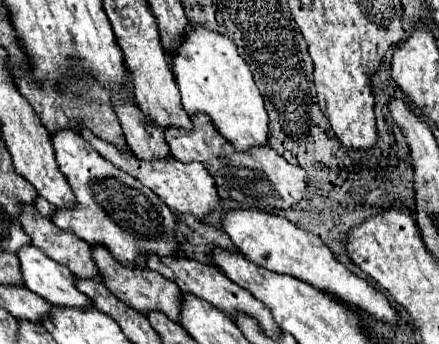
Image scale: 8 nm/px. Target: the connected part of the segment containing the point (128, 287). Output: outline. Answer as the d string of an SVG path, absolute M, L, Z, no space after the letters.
M96 246L94 252L92 252L92 258L102 274L102 282L106 284L106 288L118 296L124 304L130 304L130 308L142 312L142 314L148 314L148 312L162 312L166 314L170 320L174 322L180 322L180 310L182 310L182 290L170 282L168 278L164 278L162 274L154 272L154 270L140 270L140 268L126 268L126 266L118 266L118 262L112 258L112 254L102 248L102 246Z

